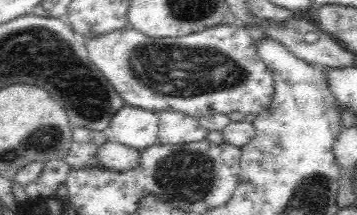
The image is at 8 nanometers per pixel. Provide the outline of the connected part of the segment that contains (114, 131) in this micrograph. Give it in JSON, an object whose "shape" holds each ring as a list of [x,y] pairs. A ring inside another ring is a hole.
{"shape":[[[125,105],[113,114],[109,127],[104,129],[104,134],[110,142],[116,142],[142,152],[149,149],[149,146],[158,144],[158,115],[148,109]]]}

